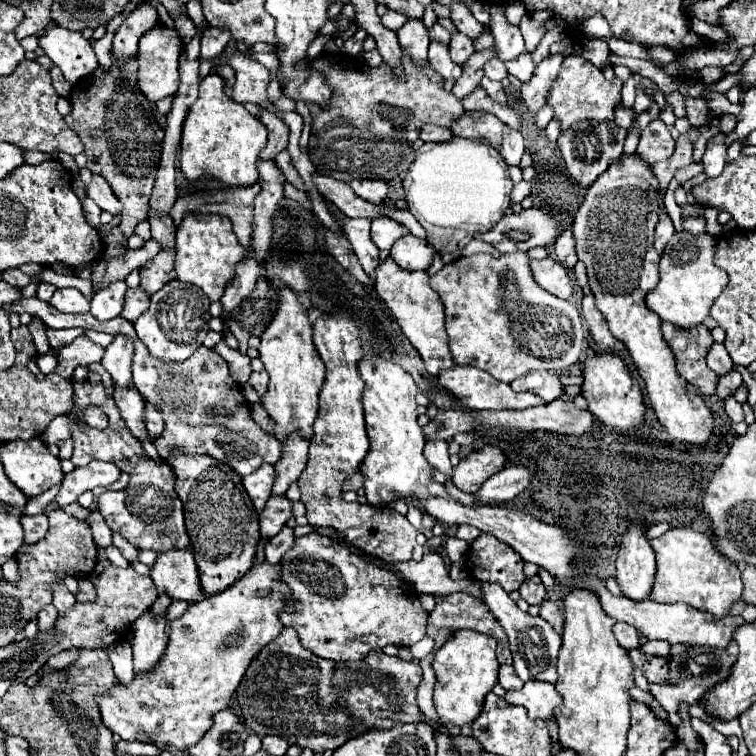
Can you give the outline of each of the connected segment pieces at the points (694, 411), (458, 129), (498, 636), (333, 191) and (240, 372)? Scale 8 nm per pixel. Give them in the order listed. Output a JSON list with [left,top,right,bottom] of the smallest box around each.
[[571,154,713,446],[451,110,503,150],[427,594,511,664],[313,174,387,220],[214,340,253,385]]

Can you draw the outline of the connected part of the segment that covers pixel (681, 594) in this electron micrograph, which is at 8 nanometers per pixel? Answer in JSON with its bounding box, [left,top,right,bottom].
[649,528,743,618]

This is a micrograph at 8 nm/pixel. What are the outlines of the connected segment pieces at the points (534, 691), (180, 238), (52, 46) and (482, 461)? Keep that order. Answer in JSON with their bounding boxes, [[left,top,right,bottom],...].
[[505,680,561,720],[175,214,247,302],[39,26,97,84],[451,446,507,494]]

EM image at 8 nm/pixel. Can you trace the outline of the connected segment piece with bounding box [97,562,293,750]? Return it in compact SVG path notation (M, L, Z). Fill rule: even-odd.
M261 562L253 566L253 570L249 570L249 574L245 574L245 578L241 578L241 582L235 582L229 590L189 606L189 610L181 618L171 620L167 650L153 670L135 672L135 678L129 686L115 682L107 694L97 694L103 724L123 740L149 742L159 750L163 750L165 744L179 750L197 744L197 740L203 738L203 734L213 724L211 714L227 708L251 660L281 634L283 624L279 620L279 612L293 610L289 598L289 586L281 582L281 564L273 566L269 562Z

